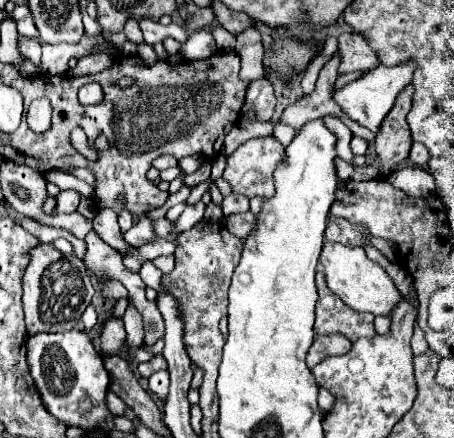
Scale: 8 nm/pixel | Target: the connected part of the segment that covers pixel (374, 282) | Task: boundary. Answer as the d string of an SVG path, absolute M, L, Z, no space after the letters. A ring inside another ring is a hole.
M326 242L322 248L322 256L320 256L320 266L324 268L326 274L326 282L328 288L352 310L358 312L370 312L374 316L388 316L392 314L392 310L396 308L396 304L400 304L402 294L398 292L398 288L394 286L392 278L386 274L386 270L372 262L364 248L348 248L348 246L340 246L340 244L332 244Z

